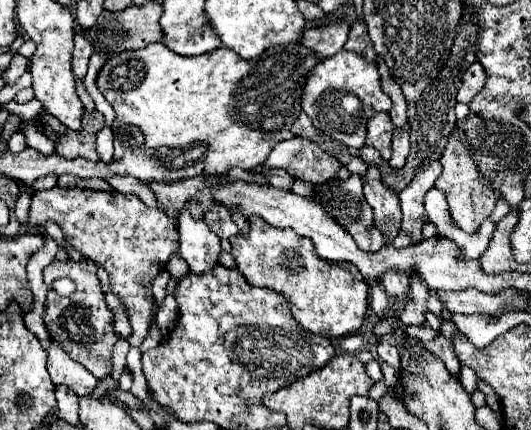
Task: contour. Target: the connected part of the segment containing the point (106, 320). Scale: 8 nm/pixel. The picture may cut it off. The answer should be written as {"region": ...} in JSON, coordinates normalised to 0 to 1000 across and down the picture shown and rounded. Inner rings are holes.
{"region":[[[102,605],[83,628],[83,656],[90,665],[90,693],[83,707],[83,753],[98,781],[102,795],[109,795],[136,837],[151,842],[173,874],[196,879],[211,865],[211,805],[218,800],[222,781],[215,772],[215,726],[203,716],[192,674],[188,651],[181,642],[181,614],[177,609],[109,609]],[[105,647],[132,647],[143,660],[143,679],[132,693],[113,693],[98,656]]]}

